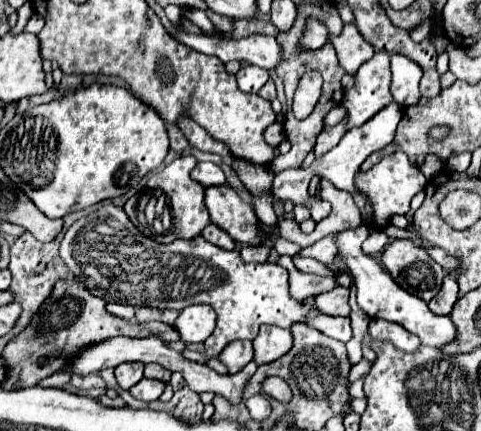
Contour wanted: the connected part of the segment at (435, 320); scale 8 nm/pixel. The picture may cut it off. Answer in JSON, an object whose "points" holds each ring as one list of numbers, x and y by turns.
{"points":[[359,225,355,229,347,229,347,231,341,231,337,235,339,257,343,259,343,263,347,265,349,273,357,281,357,305,371,319,387,319,387,321,399,323,407,331,419,335,419,339,421,339,423,345,435,347,435,349,443,349,443,345,447,345,449,341,453,341,457,337,455,323,451,321,449,315,435,315,435,313,431,313,431,309,427,307,427,303,423,299,419,299,419,297,407,293,405,289,401,289,391,279,391,275,381,267,381,263,377,263,375,259,371,259,369,255,365,255,361,251,361,243,367,239,367,235,369,235,367,225]]}

